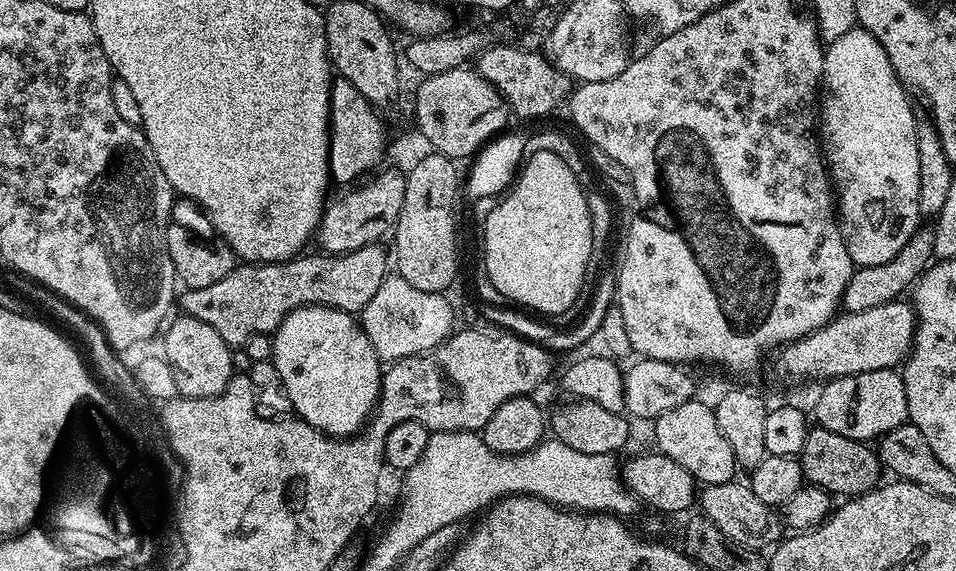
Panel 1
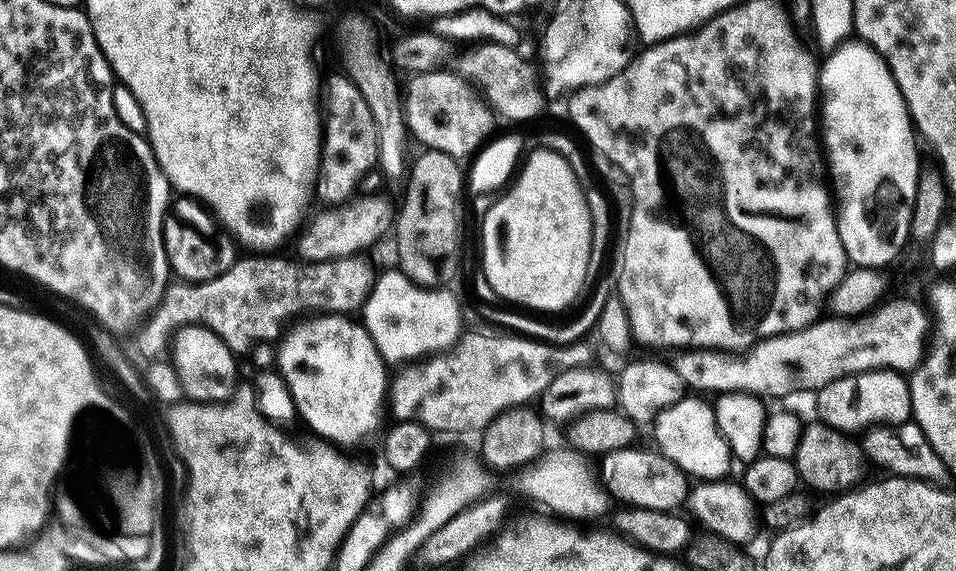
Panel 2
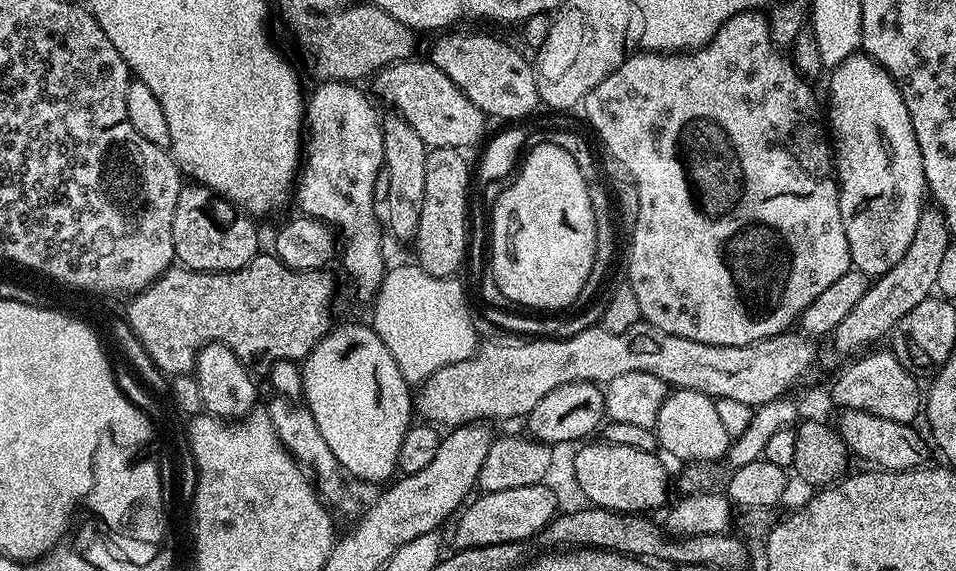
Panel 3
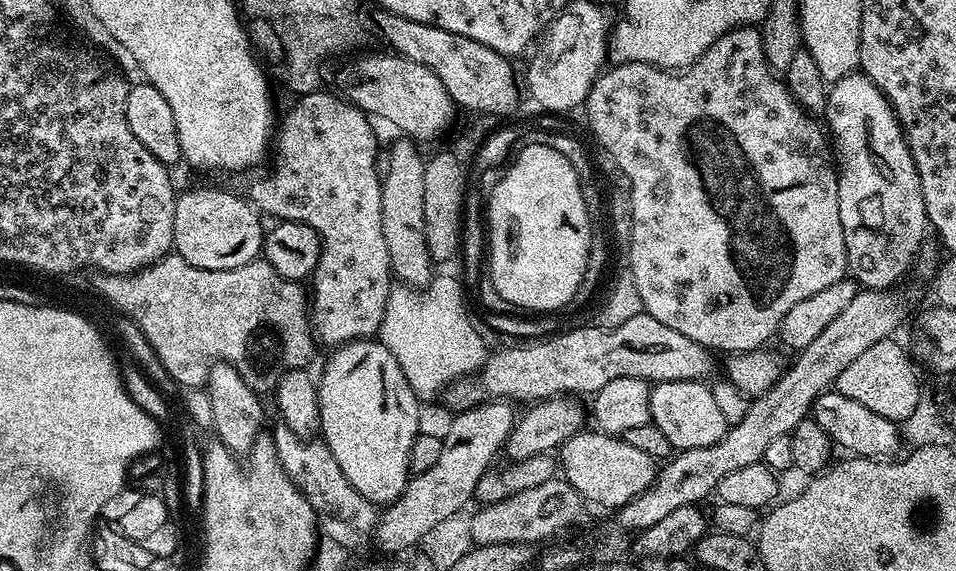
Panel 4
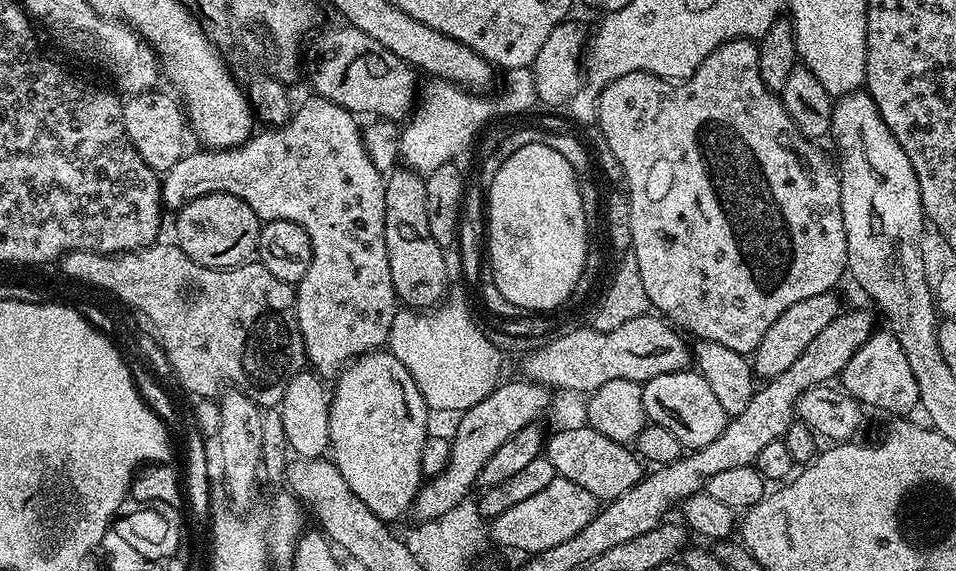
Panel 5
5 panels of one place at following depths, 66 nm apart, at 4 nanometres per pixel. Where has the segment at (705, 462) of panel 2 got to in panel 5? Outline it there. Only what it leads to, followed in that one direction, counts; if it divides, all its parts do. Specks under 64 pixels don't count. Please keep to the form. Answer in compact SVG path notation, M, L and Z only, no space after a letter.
M696 370L671 372L662 374L658 378L647 381L643 385L644 390L644 414L651 423L658 426L666 426L670 434L674 434L685 449L701 448L718 434L722 434L726 417L722 406L718 406L718 398L714 398L714 390Z

